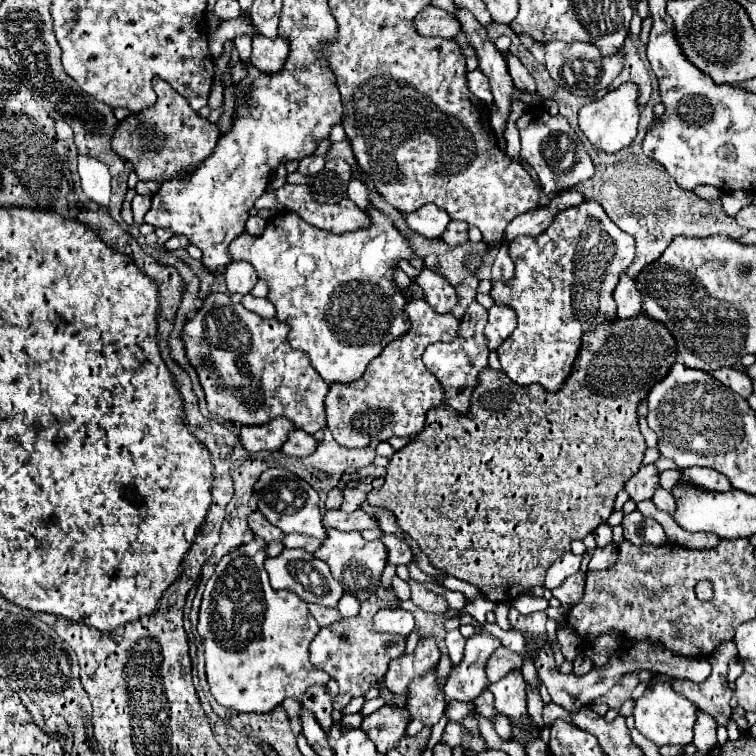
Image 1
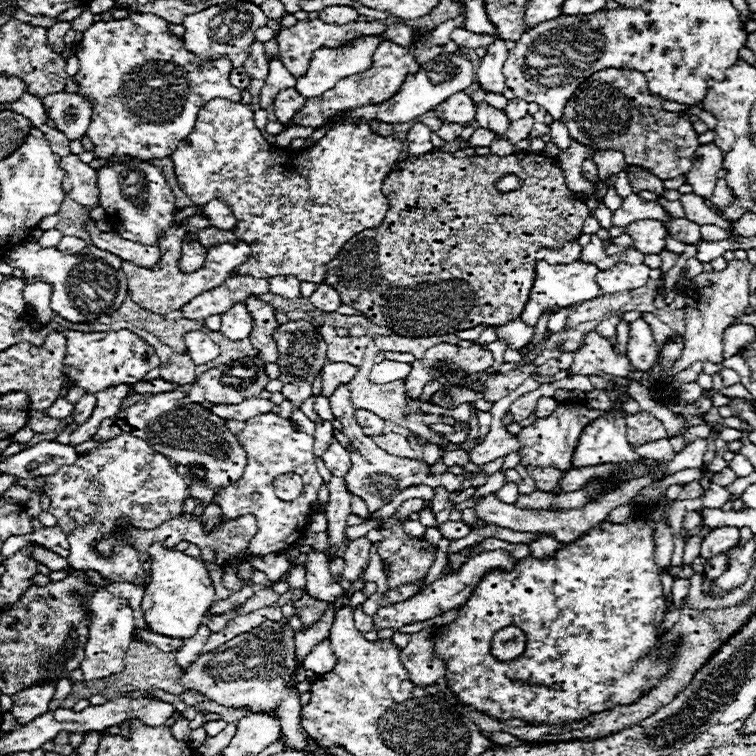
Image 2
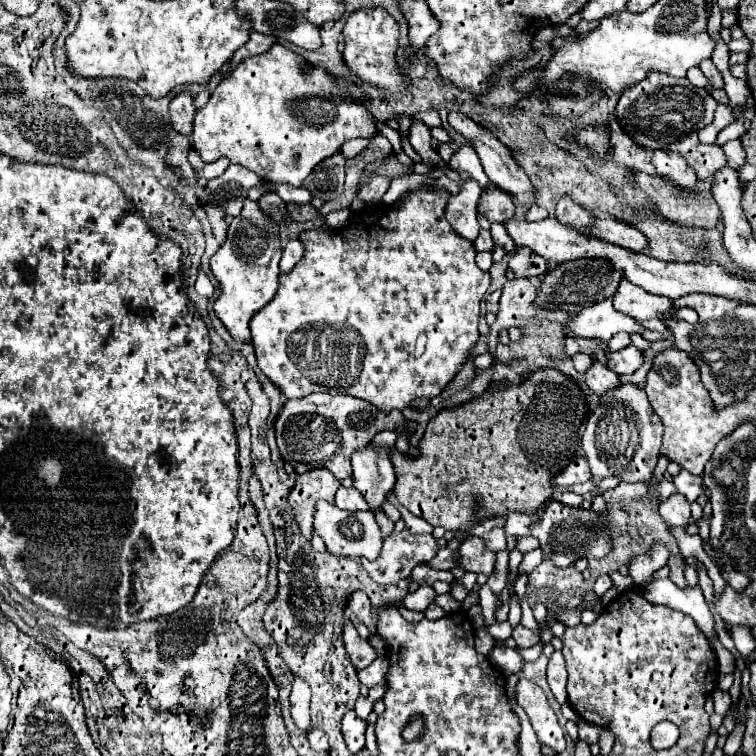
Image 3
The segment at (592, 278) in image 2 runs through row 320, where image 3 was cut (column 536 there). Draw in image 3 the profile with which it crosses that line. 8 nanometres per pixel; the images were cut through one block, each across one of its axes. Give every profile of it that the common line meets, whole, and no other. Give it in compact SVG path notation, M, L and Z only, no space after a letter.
M552 500L548 510L544 512L542 520L532 526L532 536L536 536L540 540L544 556L554 560L556 566L564 568L564 566L574 564L582 556L604 558L610 552L610 544L606 542L606 538L608 538L606 524L608 524L606 514L594 514L590 510L570 508L570 506L564 506L560 502Z

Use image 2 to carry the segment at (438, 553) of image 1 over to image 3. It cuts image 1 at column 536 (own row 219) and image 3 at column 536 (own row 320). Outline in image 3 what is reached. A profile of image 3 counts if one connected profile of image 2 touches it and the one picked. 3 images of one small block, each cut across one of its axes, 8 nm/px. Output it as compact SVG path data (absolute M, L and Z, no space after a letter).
M538 370L516 386L488 388L484 394L458 408L438 412L418 444L422 450L418 458L406 458L398 450L392 450L392 464L396 470L394 492L400 504L414 516L454 532L464 532L488 516L506 516L510 512L534 514L552 496L552 478L576 456L584 416L582 390L572 378L558 370Z

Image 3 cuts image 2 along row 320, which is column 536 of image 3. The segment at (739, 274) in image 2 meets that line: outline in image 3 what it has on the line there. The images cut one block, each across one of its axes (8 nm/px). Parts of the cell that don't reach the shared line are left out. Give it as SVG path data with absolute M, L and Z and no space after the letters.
M520 680L516 686L516 702L524 708L524 712L528 714L538 742L550 746L556 752L562 752L566 748L566 738L564 738L564 730L558 724L558 718L554 714L554 710L548 704L546 694L530 680Z

